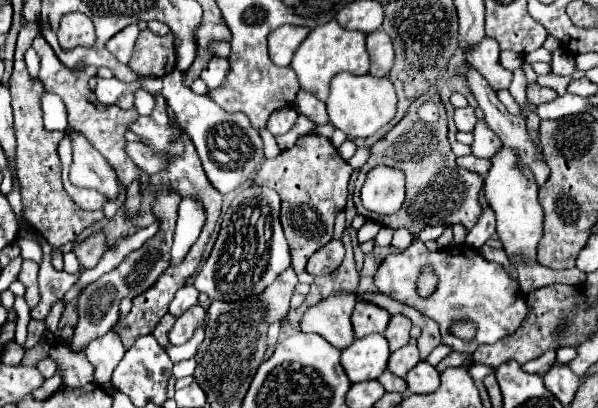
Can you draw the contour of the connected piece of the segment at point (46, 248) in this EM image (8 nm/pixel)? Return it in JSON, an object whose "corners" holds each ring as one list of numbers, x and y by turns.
{"corners":[[38,235,40,243,42,243,42,265,40,265,40,273,38,273,38,283,40,283,40,303,36,305,36,309,32,309,32,317,34,319,46,319,50,307,54,301,62,299,64,293,78,281,80,273,74,273,74,277,66,271,56,271,50,263,50,245]]}

